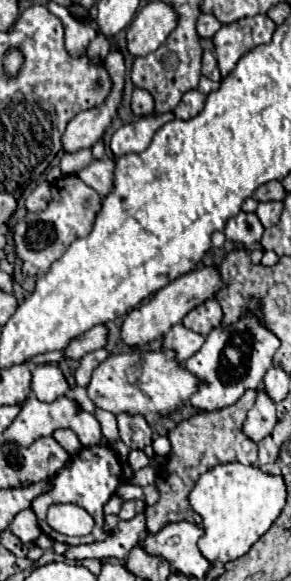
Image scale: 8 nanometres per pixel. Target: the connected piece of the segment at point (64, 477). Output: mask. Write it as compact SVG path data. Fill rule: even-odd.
M94 445L94 447L82 447L72 459L70 463L60 469L54 477L50 477L50 489L42 495L38 495L30 509L36 513L36 519L38 519L38 525L42 529L44 535L48 535L50 539L54 541L60 541L60 543L96 543L96 541L104 541L108 537L108 531L104 531L104 513L102 513L102 507L106 505L106 501L110 499L110 495L116 493L118 485L124 481L124 473L122 473L122 465L118 461L118 455L116 451L110 447L110 445ZM56 503L74 503L82 509L86 509L92 519L94 519L94 531L86 537L68 537L68 535L62 535L62 533L56 533L54 529L50 529L50 525L46 523L46 511L50 505L56 505Z

